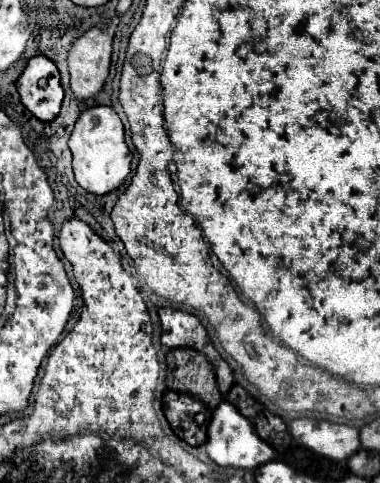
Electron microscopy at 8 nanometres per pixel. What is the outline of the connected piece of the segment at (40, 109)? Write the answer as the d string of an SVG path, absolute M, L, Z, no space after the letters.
M34 56L28 60L26 70L16 82L22 104L42 122L52 122L64 98L60 86L60 74L52 60L46 56Z

